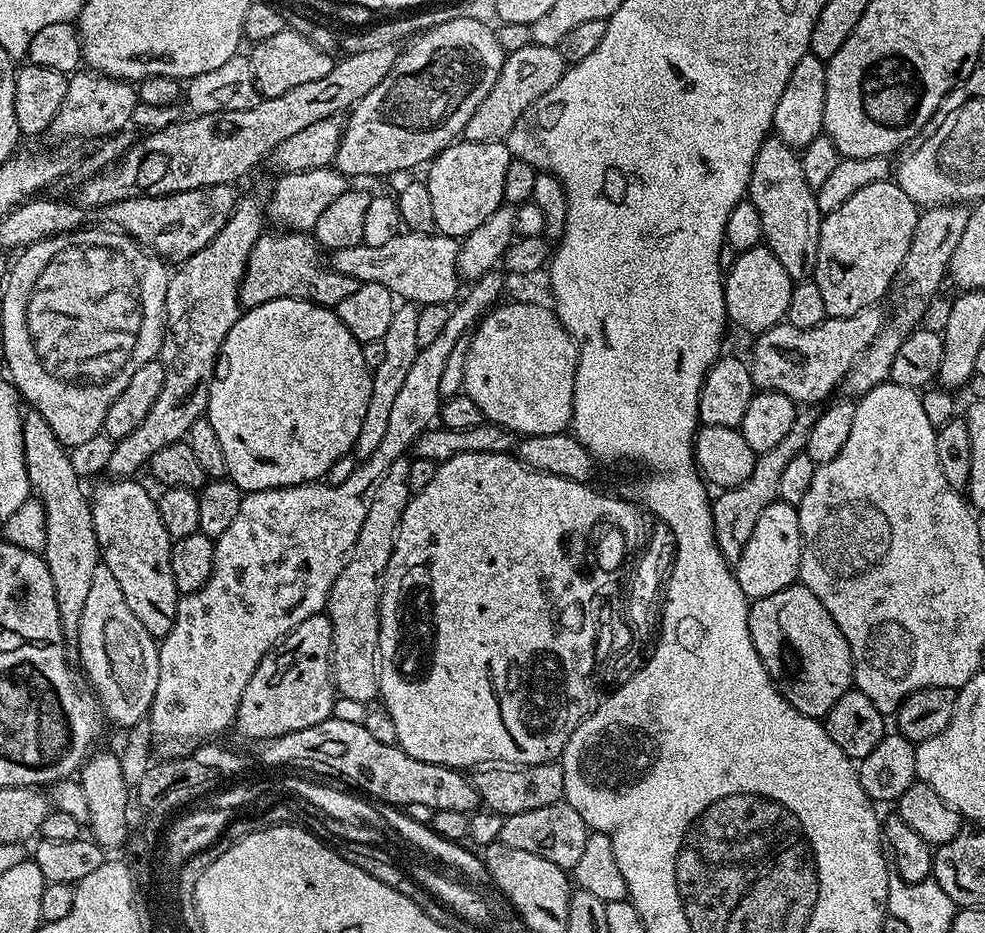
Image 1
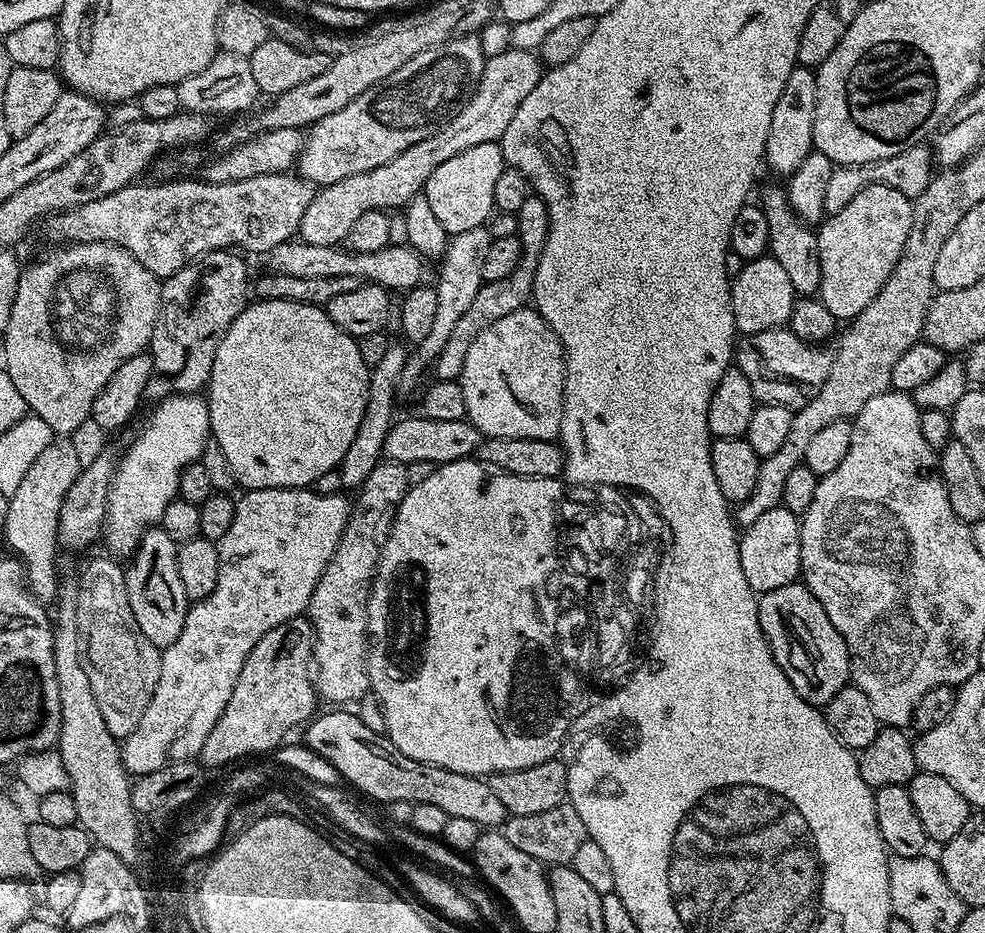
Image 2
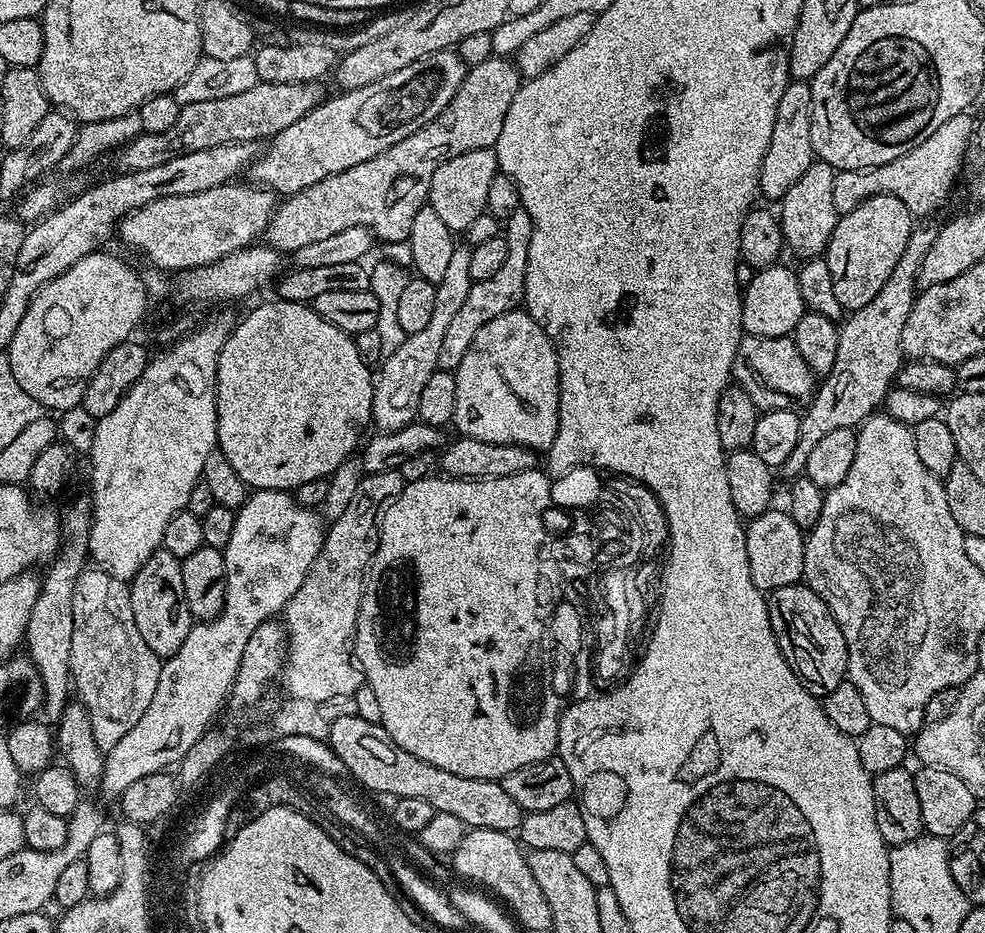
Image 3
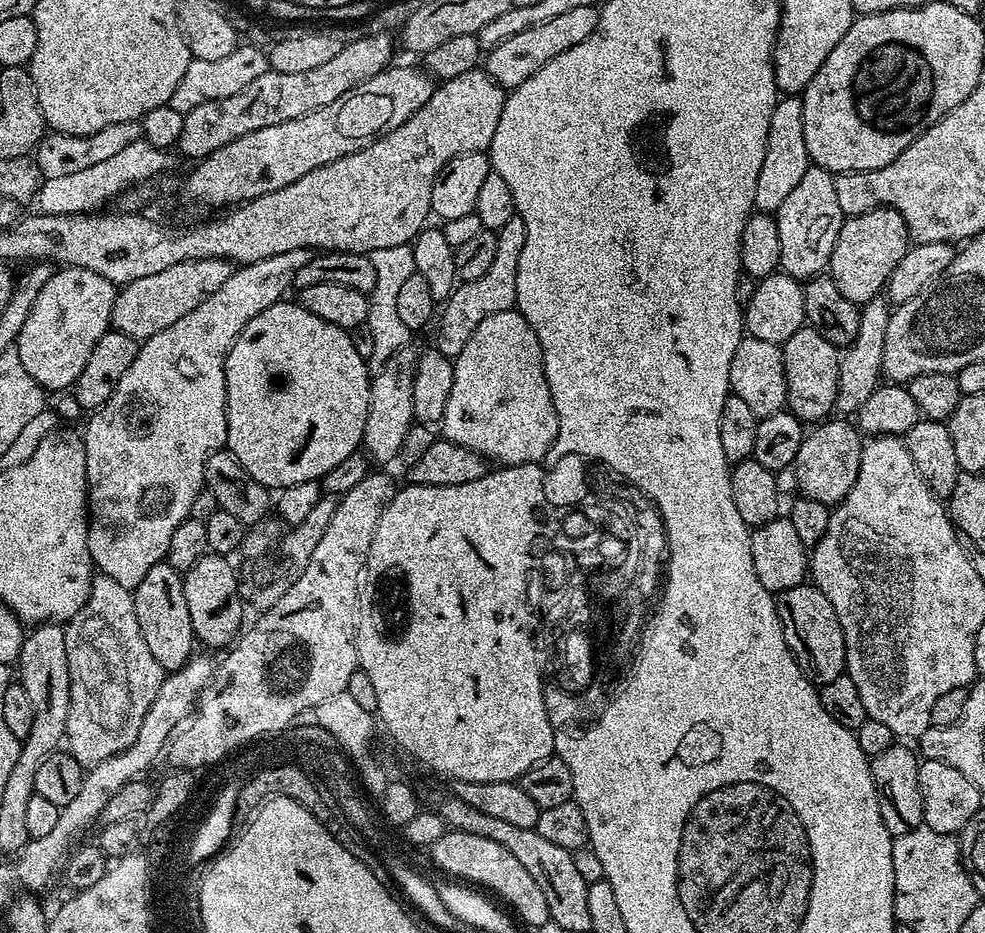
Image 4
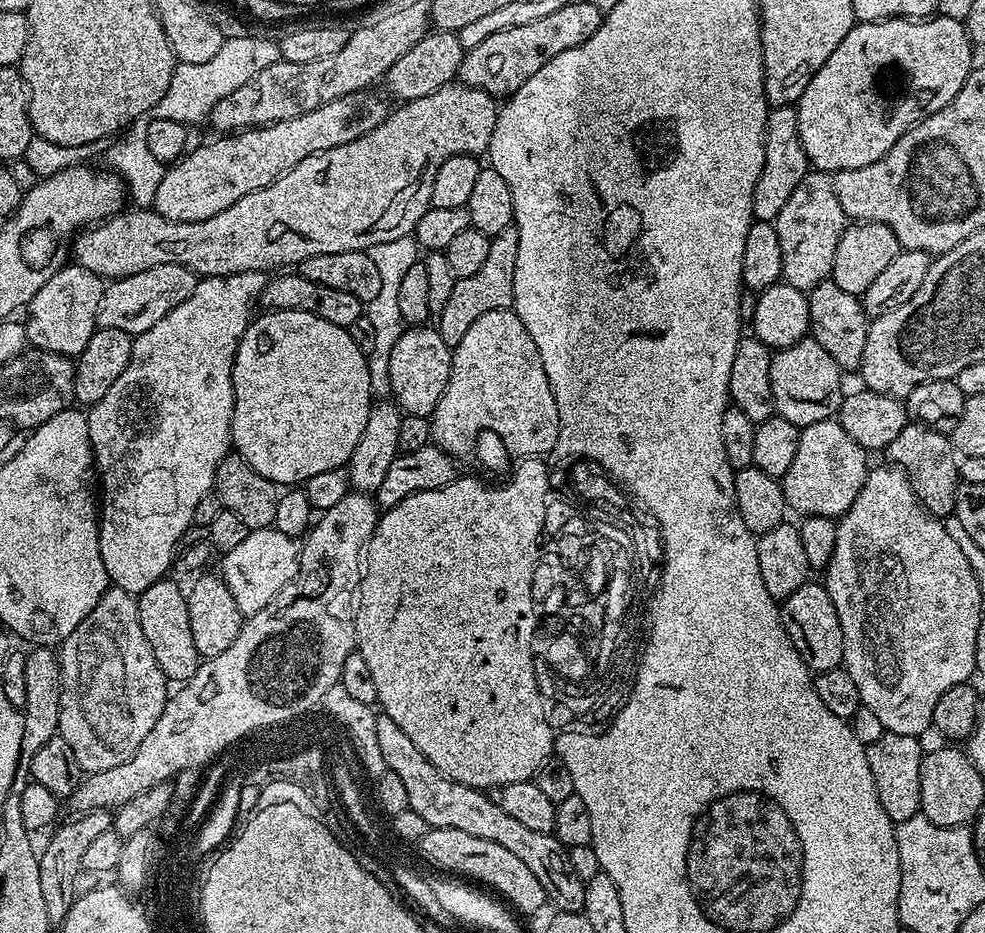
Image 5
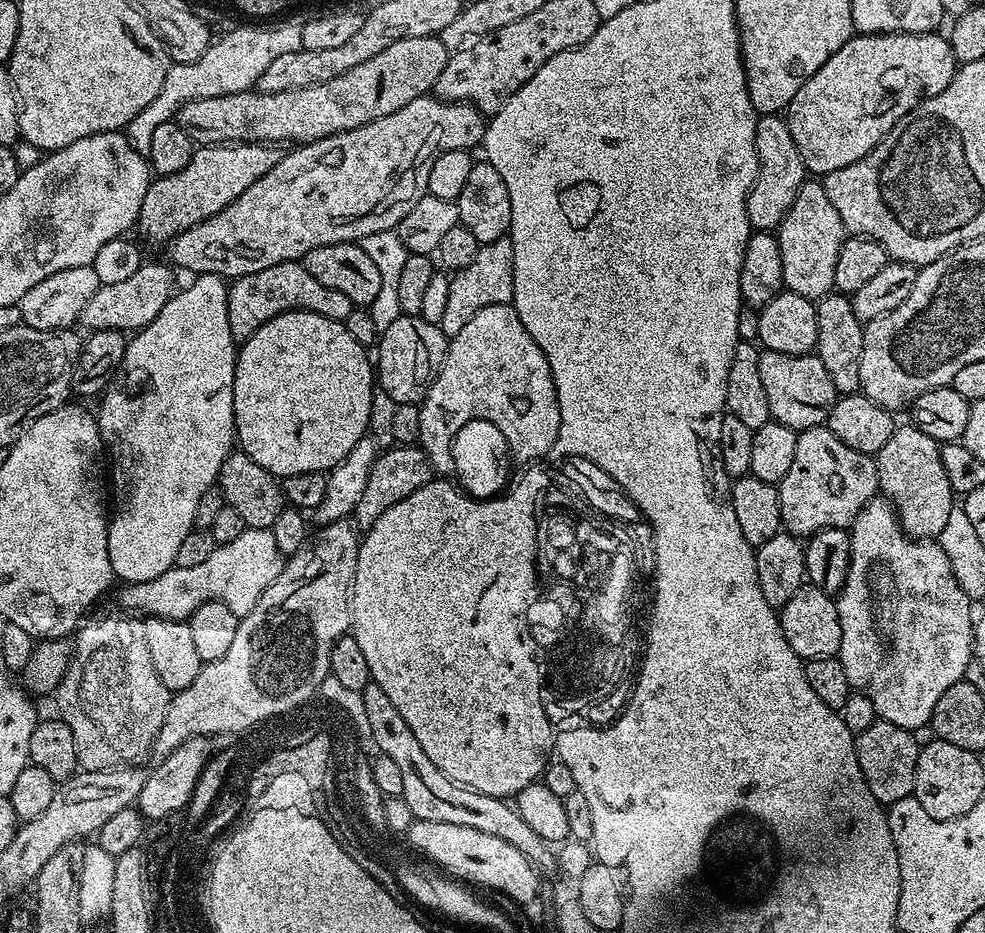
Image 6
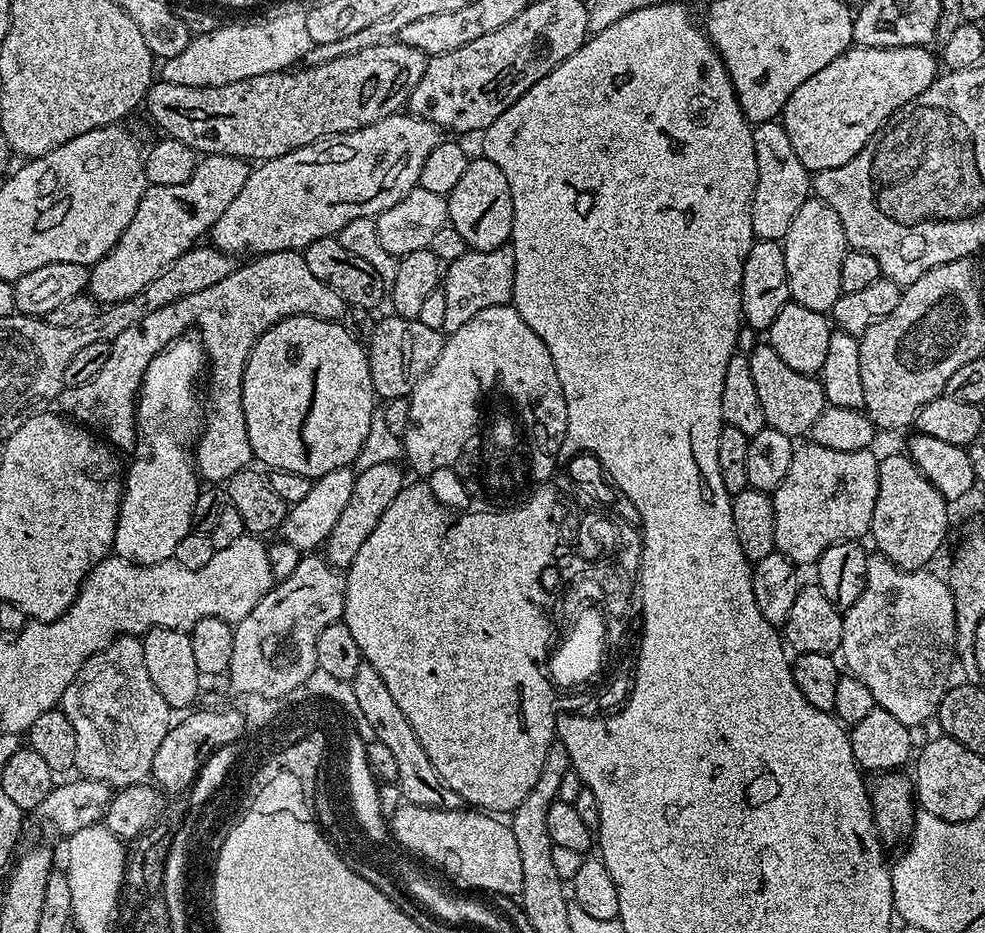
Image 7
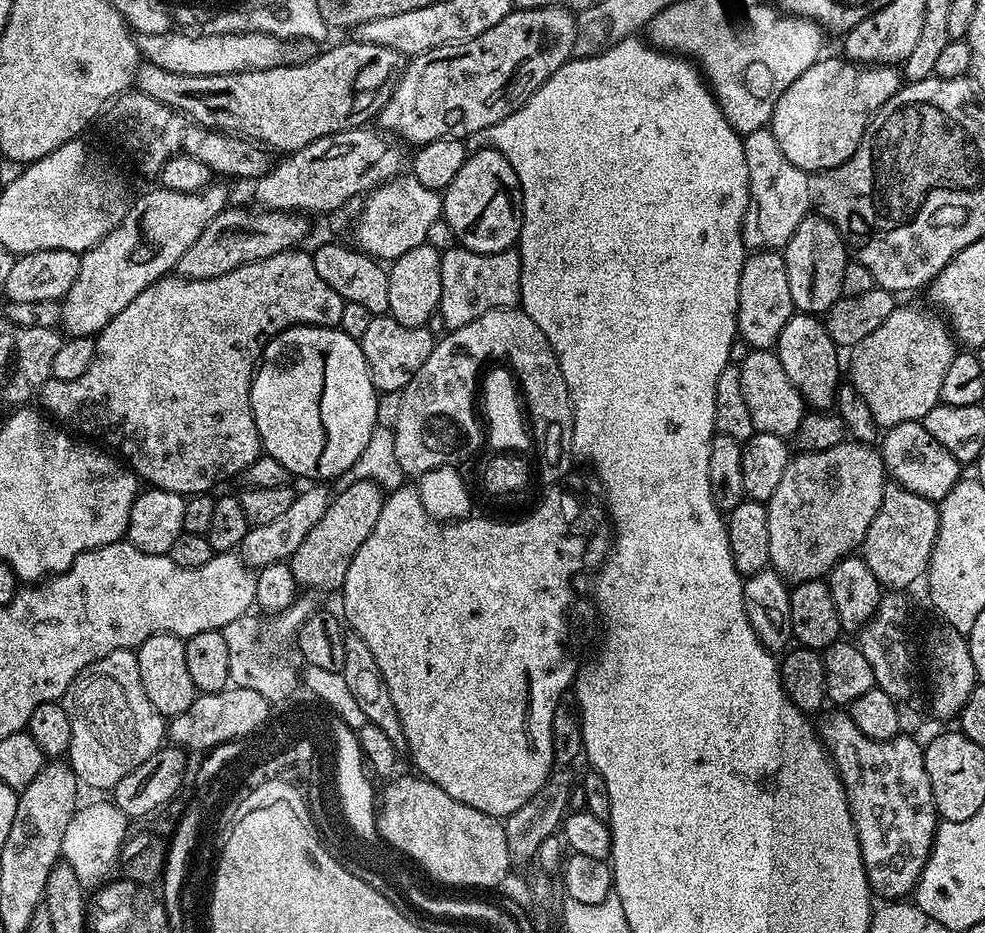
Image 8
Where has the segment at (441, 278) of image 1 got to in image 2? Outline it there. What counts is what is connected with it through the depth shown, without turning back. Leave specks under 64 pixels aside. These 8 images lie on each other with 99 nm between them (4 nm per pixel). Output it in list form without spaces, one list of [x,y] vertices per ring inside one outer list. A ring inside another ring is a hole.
[[[293,238],[274,246],[263,253],[262,260],[268,263],[267,271],[274,276],[289,276],[290,278],[310,278],[325,280],[326,278],[344,278],[350,276],[362,282],[380,284],[390,292],[405,292],[417,287],[423,280],[423,259],[416,251],[407,245],[391,244],[382,250],[362,254],[354,252],[347,246],[314,246],[314,242],[306,242]]]

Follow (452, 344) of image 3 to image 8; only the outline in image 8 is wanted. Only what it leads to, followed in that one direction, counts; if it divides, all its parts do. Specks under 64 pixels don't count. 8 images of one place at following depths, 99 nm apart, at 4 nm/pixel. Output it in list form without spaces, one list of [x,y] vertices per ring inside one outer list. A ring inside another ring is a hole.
[[[459,246],[441,252],[442,294],[438,313],[444,319],[445,329],[451,330],[474,322],[482,314],[495,308],[514,308],[520,302],[522,266],[516,250],[482,254]]]

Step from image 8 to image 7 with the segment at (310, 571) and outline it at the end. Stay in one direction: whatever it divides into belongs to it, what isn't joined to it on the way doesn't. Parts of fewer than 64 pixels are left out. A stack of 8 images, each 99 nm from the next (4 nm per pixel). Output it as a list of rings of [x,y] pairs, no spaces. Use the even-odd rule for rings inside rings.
[[[382,462],[382,466],[370,466],[370,470],[356,476],[354,494],[346,510],[342,510],[342,518],[338,518],[334,530],[330,530],[326,541],[326,549],[328,548],[326,559],[333,568],[347,570],[352,565],[358,550],[362,550],[362,542],[370,538],[370,530],[374,530],[374,526],[378,526],[378,518],[386,514],[386,506],[390,506],[390,502],[398,498],[398,494],[406,483],[405,469],[400,467],[399,463]]]

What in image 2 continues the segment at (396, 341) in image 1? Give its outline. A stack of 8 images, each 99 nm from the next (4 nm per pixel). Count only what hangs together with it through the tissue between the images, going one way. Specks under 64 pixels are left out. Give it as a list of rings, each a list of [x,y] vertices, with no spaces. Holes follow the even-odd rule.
[[[396,342],[389,343],[385,357],[378,365],[369,371],[366,411],[362,416],[362,423],[358,425],[358,434],[354,434],[354,442],[346,450],[338,471],[342,474],[344,488],[359,490],[369,477],[374,466],[380,463],[385,446],[386,434],[396,420],[396,394],[400,392],[400,378],[406,364],[408,350],[405,345]]]

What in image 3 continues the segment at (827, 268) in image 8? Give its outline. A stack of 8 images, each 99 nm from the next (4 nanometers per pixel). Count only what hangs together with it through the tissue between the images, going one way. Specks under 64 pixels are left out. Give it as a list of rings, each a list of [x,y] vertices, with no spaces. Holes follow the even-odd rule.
[[[813,159],[810,166],[806,166],[806,174],[786,190],[783,200],[778,204],[778,215],[784,243],[800,255],[800,258],[820,258],[825,255],[830,234],[834,234],[834,226],[838,213],[834,206],[834,178],[837,171],[826,162]]]

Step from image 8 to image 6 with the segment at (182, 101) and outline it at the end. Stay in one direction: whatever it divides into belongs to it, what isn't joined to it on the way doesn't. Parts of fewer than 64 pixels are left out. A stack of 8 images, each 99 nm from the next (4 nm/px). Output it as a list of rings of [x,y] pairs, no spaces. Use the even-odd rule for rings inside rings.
[[[439,35],[423,36],[422,38],[402,38],[395,40],[390,46],[386,46],[386,50],[382,50],[382,54],[374,54],[374,58],[366,58],[366,62],[362,62],[362,66],[354,66],[354,70],[346,70],[346,74],[338,74],[338,78],[330,78],[330,82],[312,86],[310,88],[296,88],[286,92],[262,92],[259,90],[249,90],[239,92],[238,94],[226,94],[218,98],[202,98],[194,102],[186,102],[175,114],[175,121],[178,126],[182,126],[182,130],[186,130],[186,134],[190,134],[193,145],[207,146],[209,144],[271,144],[273,146],[284,146],[289,140],[289,145],[299,146],[309,144],[315,140],[321,140],[327,136],[333,136],[339,132],[349,132],[363,124],[374,122],[378,118],[386,118],[386,114],[394,114],[394,110],[402,110],[402,106],[406,106],[406,102],[414,102],[414,98],[429,95],[435,89],[438,82],[438,74],[442,74],[442,70],[446,66],[450,53],[448,48],[440,40]]]

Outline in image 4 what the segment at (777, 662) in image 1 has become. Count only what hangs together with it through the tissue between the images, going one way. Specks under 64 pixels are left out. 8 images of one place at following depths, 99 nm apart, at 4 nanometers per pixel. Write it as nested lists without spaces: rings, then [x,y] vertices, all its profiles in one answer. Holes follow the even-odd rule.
[[[811,582],[775,593],[775,597],[782,634],[786,634],[786,642],[809,680],[819,686],[845,675],[846,642],[838,614],[834,614],[834,606],[830,606],[830,598],[826,598],[826,594],[822,594],[822,590],[818,590]]]

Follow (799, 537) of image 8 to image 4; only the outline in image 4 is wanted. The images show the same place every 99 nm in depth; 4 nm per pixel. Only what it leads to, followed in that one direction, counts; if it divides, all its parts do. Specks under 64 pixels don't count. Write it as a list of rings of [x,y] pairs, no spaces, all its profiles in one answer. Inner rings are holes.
[[[844,418],[832,419],[817,423],[813,427],[816,429],[813,432],[811,429],[805,435],[794,465],[799,491],[829,506],[841,504],[846,494],[850,494],[850,486],[854,486],[854,478],[858,478],[858,466],[862,462],[864,449],[861,433],[855,423],[848,421],[847,424]]]

